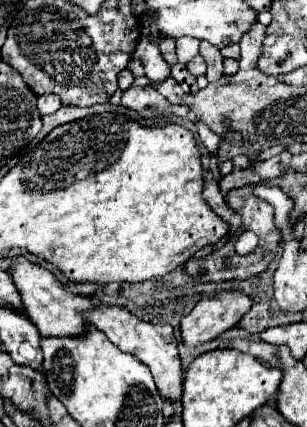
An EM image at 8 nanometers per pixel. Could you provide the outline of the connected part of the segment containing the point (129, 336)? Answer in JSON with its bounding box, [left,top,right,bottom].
[88,299,182,403]

